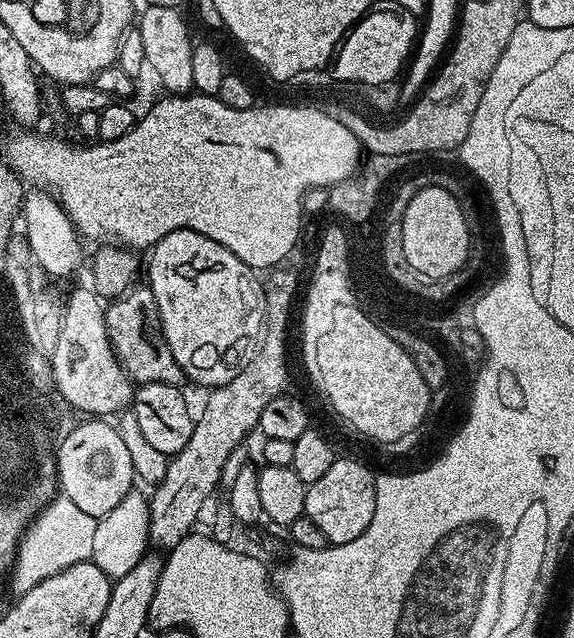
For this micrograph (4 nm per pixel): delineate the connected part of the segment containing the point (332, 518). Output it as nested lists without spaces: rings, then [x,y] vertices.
[[[336,457],[319,480],[307,484],[303,514],[321,529],[328,544],[353,541],[353,537],[361,537],[369,529],[373,509],[377,509],[375,476],[376,472],[370,471],[359,459]]]

